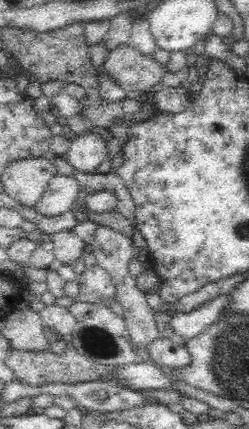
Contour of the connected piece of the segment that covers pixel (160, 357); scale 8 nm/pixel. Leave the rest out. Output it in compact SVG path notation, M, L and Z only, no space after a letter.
M166 337L154 339L148 344L146 351L150 354L151 362L163 370L184 368L191 360L186 347L176 345L172 339Z

